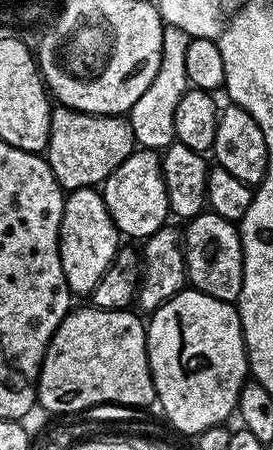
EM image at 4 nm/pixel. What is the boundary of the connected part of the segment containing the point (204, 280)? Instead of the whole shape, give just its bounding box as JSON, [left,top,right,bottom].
[184,211,244,302]

